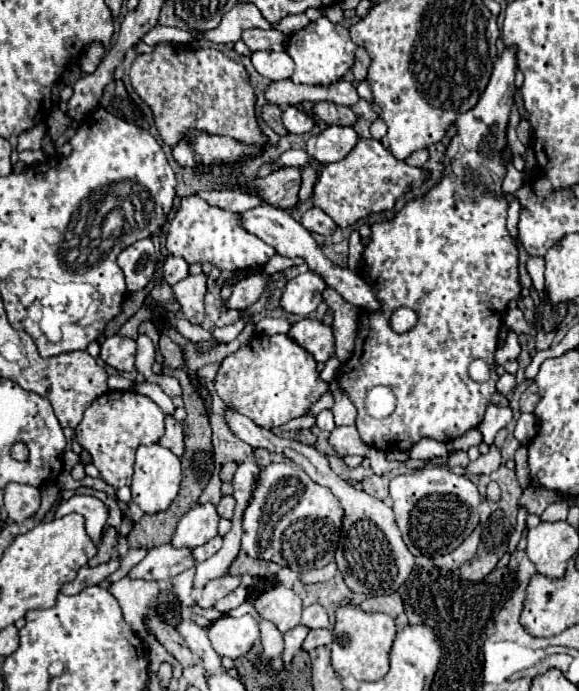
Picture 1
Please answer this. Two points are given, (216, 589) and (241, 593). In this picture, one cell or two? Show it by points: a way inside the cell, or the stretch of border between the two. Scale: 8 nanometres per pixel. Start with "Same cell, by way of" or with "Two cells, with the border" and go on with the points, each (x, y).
Two cells, with the border (214, 608), (214, 605), (219, 600), (221, 600), (221, 598), (228, 596), (231, 592), (234, 592), (237, 588), (239, 588), (239, 586), (242, 586)

